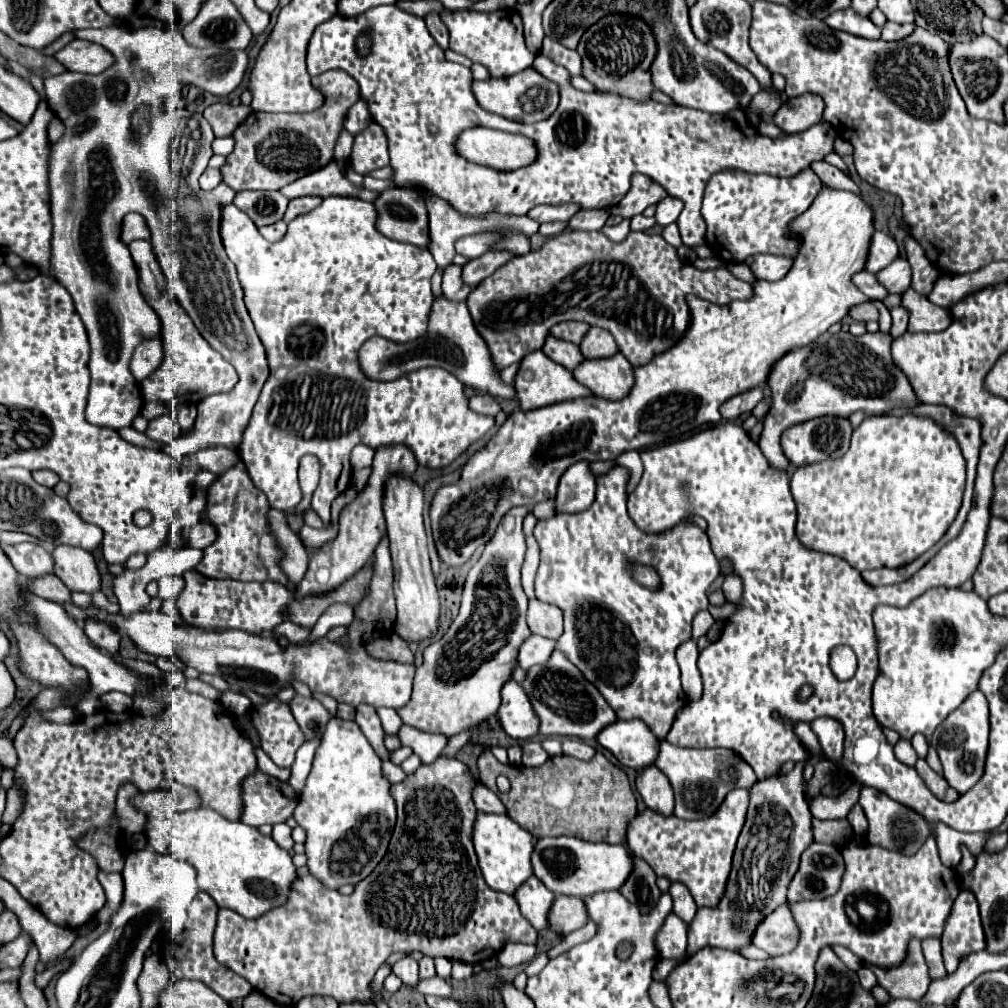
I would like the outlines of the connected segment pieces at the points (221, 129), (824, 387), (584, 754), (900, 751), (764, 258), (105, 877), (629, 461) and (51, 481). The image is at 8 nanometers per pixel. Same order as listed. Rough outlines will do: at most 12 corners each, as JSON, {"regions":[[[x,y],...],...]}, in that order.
{"regions":[[[228,103],[206,107],[216,137],[228,137],[252,109]],[[824,333],[772,367],[758,441],[824,415],[914,409],[892,335]],[[565,739],[563,754],[590,761],[594,747],[580,739]],[[910,741],[894,745],[894,755],[910,767],[918,761]],[[754,255],[746,261],[764,281],[780,281],[792,261],[776,255]],[[98,875],[106,891],[106,905],[96,919],[108,923],[112,913],[120,909],[124,899],[122,875]],[[628,451],[616,463],[630,469],[628,491],[638,485],[642,461],[638,451]],[[34,471],[40,485],[54,487],[60,481],[52,471]]]}

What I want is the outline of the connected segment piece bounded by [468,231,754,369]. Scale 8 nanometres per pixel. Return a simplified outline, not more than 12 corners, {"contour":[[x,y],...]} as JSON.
{"contour":[[562,231],[468,295],[498,369],[552,325],[634,367],[688,331],[686,295],[750,299],[658,233]]}

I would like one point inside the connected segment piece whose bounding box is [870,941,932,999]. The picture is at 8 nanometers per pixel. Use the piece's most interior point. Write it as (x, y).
(909, 981)

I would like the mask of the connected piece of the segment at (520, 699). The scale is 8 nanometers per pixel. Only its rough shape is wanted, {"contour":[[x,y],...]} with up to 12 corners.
{"contour":[[514,679],[502,689],[498,715],[514,739],[540,733],[528,695]]}

